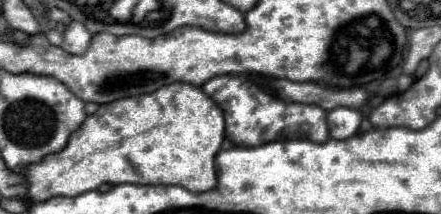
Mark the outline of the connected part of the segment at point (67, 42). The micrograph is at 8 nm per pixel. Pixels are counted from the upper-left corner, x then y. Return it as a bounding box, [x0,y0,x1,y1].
[61,22,91,54]

